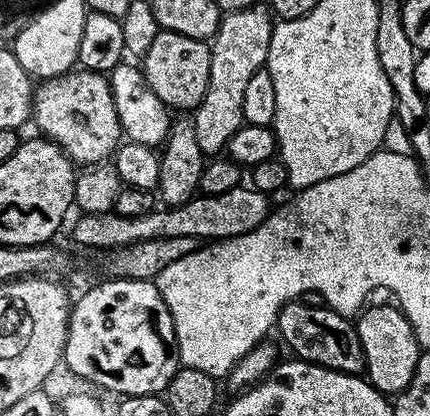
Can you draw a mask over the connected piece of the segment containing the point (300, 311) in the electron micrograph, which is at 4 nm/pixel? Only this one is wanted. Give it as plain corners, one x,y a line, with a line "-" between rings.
300,301
286,303
277,314
275,331
281,334
280,342
285,342
296,358
304,359
307,363
348,375
361,375
366,370
363,345
359,341
356,326
330,307
312,307

